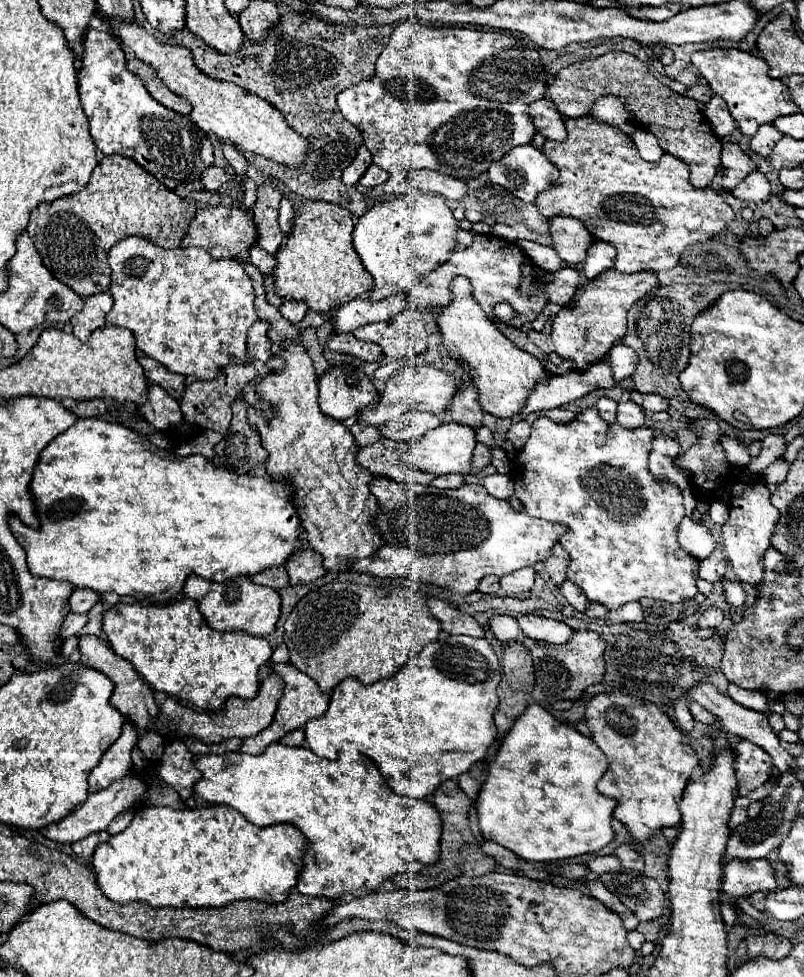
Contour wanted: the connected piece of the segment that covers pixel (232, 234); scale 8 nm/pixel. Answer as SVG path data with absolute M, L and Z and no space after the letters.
M217 205L217 207L207 207L207 209L199 209L195 219L189 225L187 235L183 237L181 245L183 247L203 247L207 249L213 257L227 257L227 259L235 259L241 251L249 249L251 245L255 245L257 239L257 229L255 223L251 221L251 217L247 213L243 213L237 207L225 207L225 205Z

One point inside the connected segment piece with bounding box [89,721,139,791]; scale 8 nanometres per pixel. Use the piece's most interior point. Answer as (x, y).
(116, 762)

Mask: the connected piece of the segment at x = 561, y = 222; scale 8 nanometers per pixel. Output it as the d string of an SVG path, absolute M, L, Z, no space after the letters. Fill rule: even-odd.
M553 217L551 233L553 233L555 251L567 263L583 263L587 249L595 241L591 231L587 231L587 227L583 227L579 219L571 217Z

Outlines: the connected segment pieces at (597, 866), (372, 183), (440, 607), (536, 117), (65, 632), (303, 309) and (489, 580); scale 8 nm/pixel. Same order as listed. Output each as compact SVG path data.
M605 855L605 857L595 857L591 861L587 861L587 867L591 873L613 873L613 871L619 871L621 869L621 863L615 855Z
M369 165L369 169L365 171L365 175L359 179L359 183L363 185L363 187L377 187L377 185L381 185L381 183L385 183L389 179L389 173L385 171L385 169L381 169L379 165Z
M429 599L431 613L441 621L443 631L449 635L469 635L469 637L483 637L483 627L475 621L475 617L461 613L457 607L441 601L441 599Z
M537 99L529 105L529 115L537 127L537 133L541 133L547 139L563 141L567 139L567 131L563 125L563 117L557 111L555 103L551 99Z
M69 613L63 621L63 627L61 627L61 637L67 639L71 635L79 635L79 631L87 625L87 615L75 615L75 613Z
M285 301L283 305L281 305L281 315L287 319L287 321L291 321L291 323L299 323L303 317L305 317L305 313L307 313L307 303L303 303L303 301Z
M489 575L489 577L483 577L481 583L479 583L479 591L481 593L487 593L487 595L495 595L499 591L499 579Z

